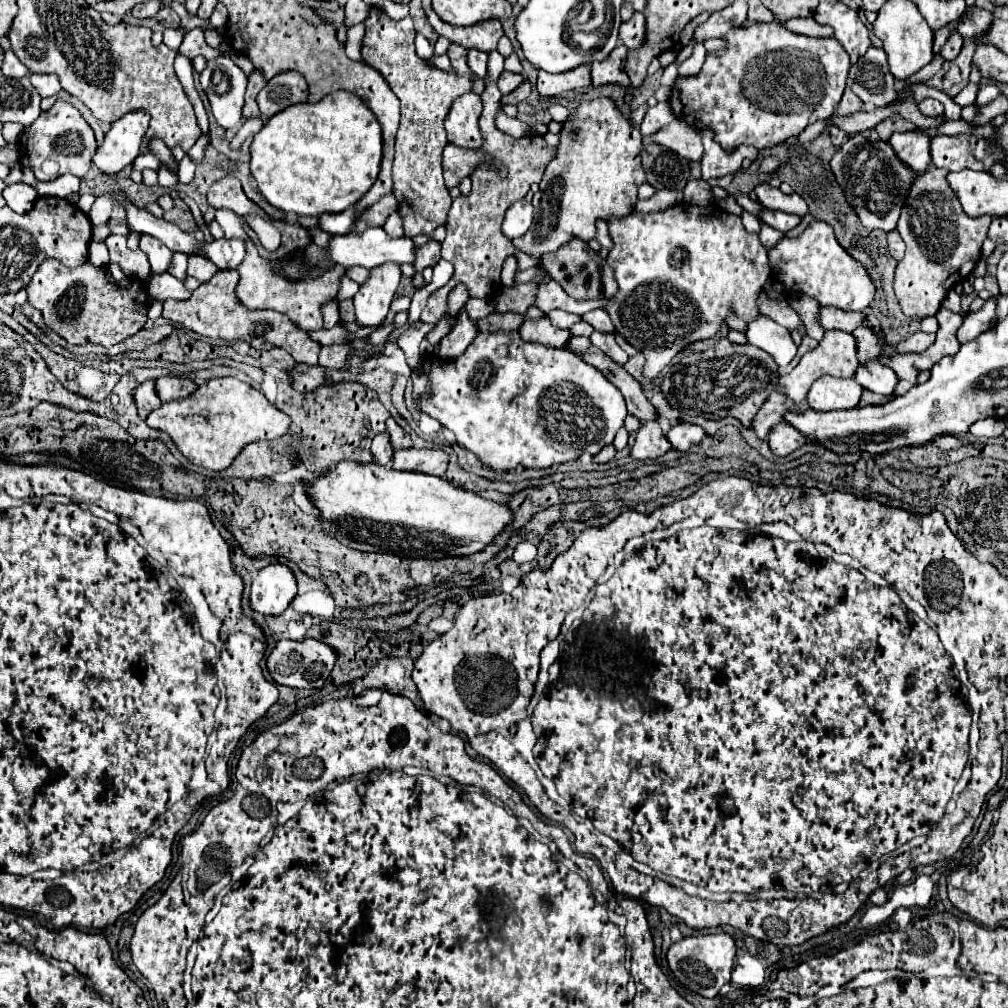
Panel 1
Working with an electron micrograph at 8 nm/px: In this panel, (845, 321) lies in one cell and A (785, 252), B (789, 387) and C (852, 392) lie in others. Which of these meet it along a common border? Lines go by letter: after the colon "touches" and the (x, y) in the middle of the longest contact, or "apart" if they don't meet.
A: touches (841, 308)
B: touches (839, 329)
C: apart

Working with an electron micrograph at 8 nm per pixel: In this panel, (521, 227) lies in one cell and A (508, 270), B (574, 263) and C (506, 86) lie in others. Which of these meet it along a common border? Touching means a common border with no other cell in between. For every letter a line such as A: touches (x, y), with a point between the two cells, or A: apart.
A: apart
B: apart
C: apart

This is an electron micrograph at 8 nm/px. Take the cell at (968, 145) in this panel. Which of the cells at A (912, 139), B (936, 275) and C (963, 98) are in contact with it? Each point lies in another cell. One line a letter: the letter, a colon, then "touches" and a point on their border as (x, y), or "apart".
A: touches (930, 152)
B: touches (941, 167)
C: apart

